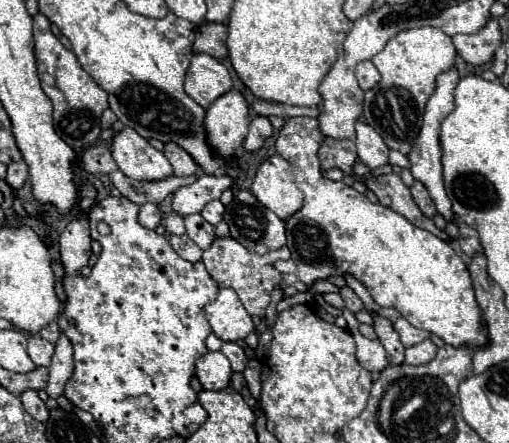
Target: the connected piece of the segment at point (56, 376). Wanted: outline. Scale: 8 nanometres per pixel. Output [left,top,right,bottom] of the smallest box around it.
[45,334,73,398]

